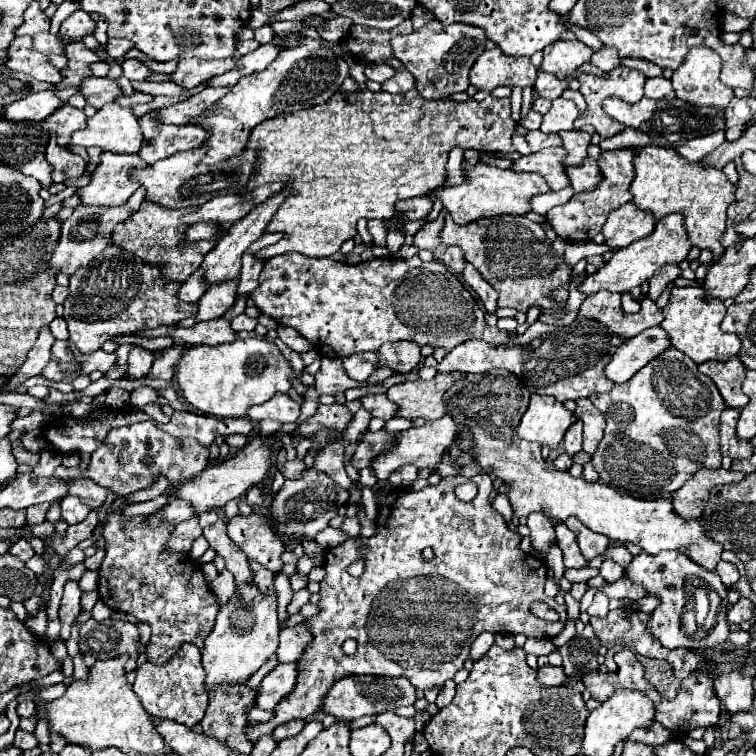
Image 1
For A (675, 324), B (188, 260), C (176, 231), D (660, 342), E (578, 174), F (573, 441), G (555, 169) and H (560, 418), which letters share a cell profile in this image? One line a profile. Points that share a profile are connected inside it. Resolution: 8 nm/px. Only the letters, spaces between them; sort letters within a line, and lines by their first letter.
A
B C
D
E
F
G
H

